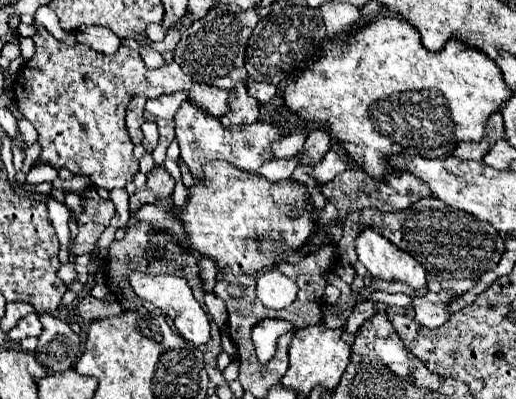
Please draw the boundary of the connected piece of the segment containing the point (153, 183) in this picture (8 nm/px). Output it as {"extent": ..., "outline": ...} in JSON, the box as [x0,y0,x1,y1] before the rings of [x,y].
{"extent":[130,167,174,215],"outline":[[[154,167],[148,173],[148,181],[142,189],[138,189],[134,195],[130,195],[130,213],[136,215],[142,205],[148,201],[158,201],[158,199],[168,199],[174,189],[174,179],[166,169]]]}

